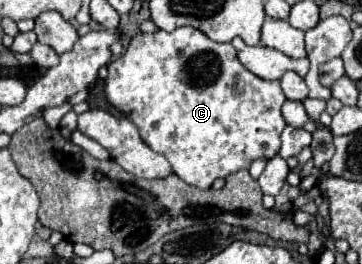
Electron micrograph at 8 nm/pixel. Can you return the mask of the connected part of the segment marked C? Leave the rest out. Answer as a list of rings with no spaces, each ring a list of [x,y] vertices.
[[[183,26],[183,28],[177,28],[173,32],[165,32],[165,30],[159,30],[155,34],[139,34],[135,36],[131,42],[129,42],[129,48],[115,60],[109,62],[109,76],[105,80],[105,96],[109,100],[111,106],[115,106],[117,110],[121,110],[127,118],[133,120],[133,124],[139,128],[139,134],[143,138],[143,142],[157,154],[163,154],[171,168],[173,168],[173,174],[177,174],[183,182],[191,184],[191,186],[197,186],[197,188],[211,188],[213,180],[217,178],[225,178],[241,168],[249,168],[249,164],[257,158],[273,158],[279,154],[279,148],[281,148],[281,132],[283,128],[287,126],[283,116],[281,116],[281,106],[285,104],[285,94],[279,86],[277,80],[263,80],[259,76],[255,76],[253,72],[249,72],[239,60],[237,60],[237,54],[235,54],[235,48],[231,44],[219,44],[219,42],[213,42],[211,38],[207,38],[201,30],[197,28],[191,28],[191,26]]]

